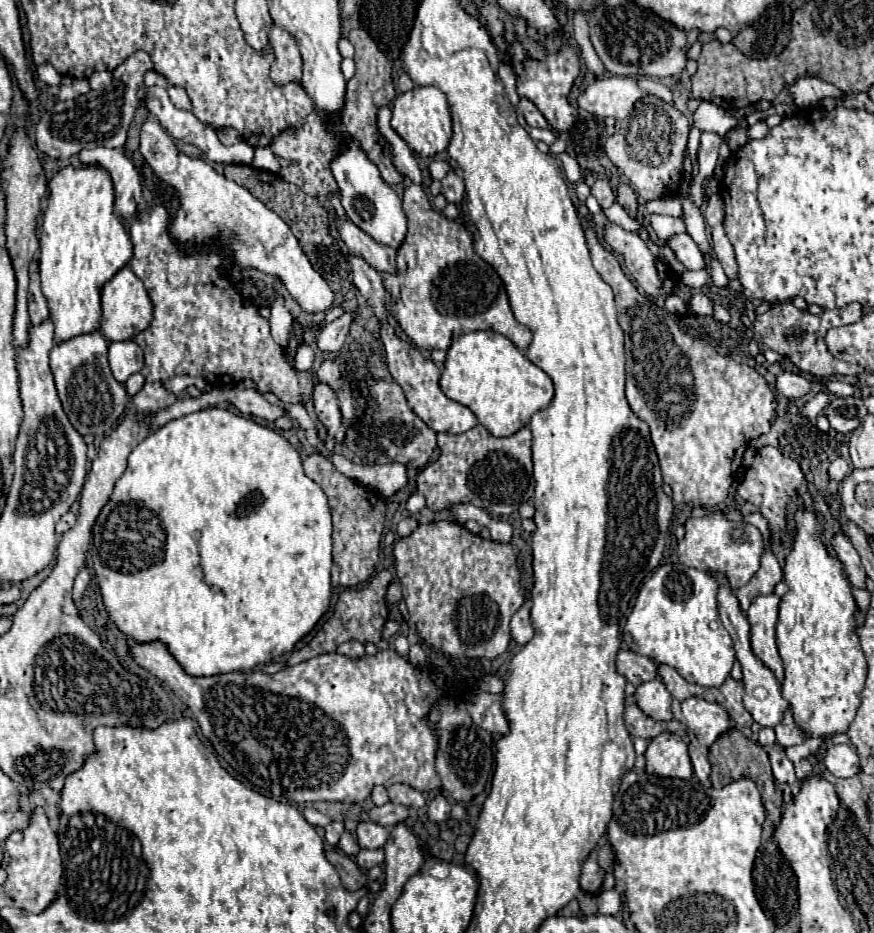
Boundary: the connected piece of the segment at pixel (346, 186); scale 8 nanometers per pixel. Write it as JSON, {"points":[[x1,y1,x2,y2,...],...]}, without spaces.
{"points":[[343,137,337,155,331,159,331,171,339,185,341,205,347,213,347,217,367,231,375,241,383,245,391,245,397,249,403,243,405,231,407,231,407,217,401,209,401,199,397,193,383,181,377,165,367,157,367,153,361,149,359,141,351,137]]}

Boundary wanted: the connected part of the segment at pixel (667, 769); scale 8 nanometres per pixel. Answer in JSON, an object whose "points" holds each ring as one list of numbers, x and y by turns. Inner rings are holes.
{"points":[[665,731,659,737,651,739,651,745,645,751,645,759,647,759,647,773,679,779,691,779,693,775,687,745,677,733]]}

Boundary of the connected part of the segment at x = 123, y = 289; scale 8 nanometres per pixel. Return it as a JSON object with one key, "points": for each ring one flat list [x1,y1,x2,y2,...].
{"points":[[123,267,111,281,105,283,105,287,101,291,101,307,103,307,101,333,109,341,133,339,135,333,141,333,151,325,151,317,153,317,151,297,147,293,143,281,131,271,131,267]]}

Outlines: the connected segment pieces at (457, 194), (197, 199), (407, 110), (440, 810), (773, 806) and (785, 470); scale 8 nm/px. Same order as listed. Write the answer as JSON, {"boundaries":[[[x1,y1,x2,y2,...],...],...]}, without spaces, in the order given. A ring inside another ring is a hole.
{"boundaries":[[[449,171,449,173,441,179,441,193,445,195,447,203,459,205,459,203,463,201,463,195,465,195,463,179,461,179,459,175,455,175,455,171]],[[147,119,141,127,141,153,155,175,177,189,179,211,171,225,171,235,177,241,219,241,227,245,241,267,277,275,305,313,321,313,333,305,335,293,331,291,329,283,311,267,287,223,267,209,259,199,255,199,247,189,219,175,205,161,181,155,157,119]],[[427,85,427,87,415,87,407,93,401,93,393,101,393,129,407,141,407,145,421,157,433,157,447,149,451,139,451,113,447,105,447,97,441,89]],[[437,795,431,803,429,803,429,809,427,809,427,815,433,823,441,825,441,823,447,823,449,817,451,817,451,805,447,803,447,799,443,795]],[[729,729,727,733,723,733,723,737,719,737,719,741,715,741,715,745,711,745,708,756,712,770,715,770,711,773,713,787,721,787,721,781,723,786,725,786,731,781,740,778,753,779,759,785,759,791,761,791,763,803,765,803,765,811,767,811,767,821,763,823,763,853,769,853,769,855,777,853,777,847,773,843,773,833,775,833,775,827,781,821,781,805,783,803,781,803,781,797,777,797,775,779,773,779,769,757,765,753,765,749,759,743,747,739,741,731],[719,775,722,775,722,780,719,779]],[[761,447,757,453,755,453,755,461,753,465,747,469,745,473,745,479,741,481,737,493,753,503,755,507,759,507,761,515,767,519,769,523,769,529,771,533,777,537,785,531,785,507,789,503,791,497,795,497,799,491,807,489,807,483,805,483,805,477,801,473,801,467,797,461,793,459,787,459,783,457,783,453,775,447]]]}

